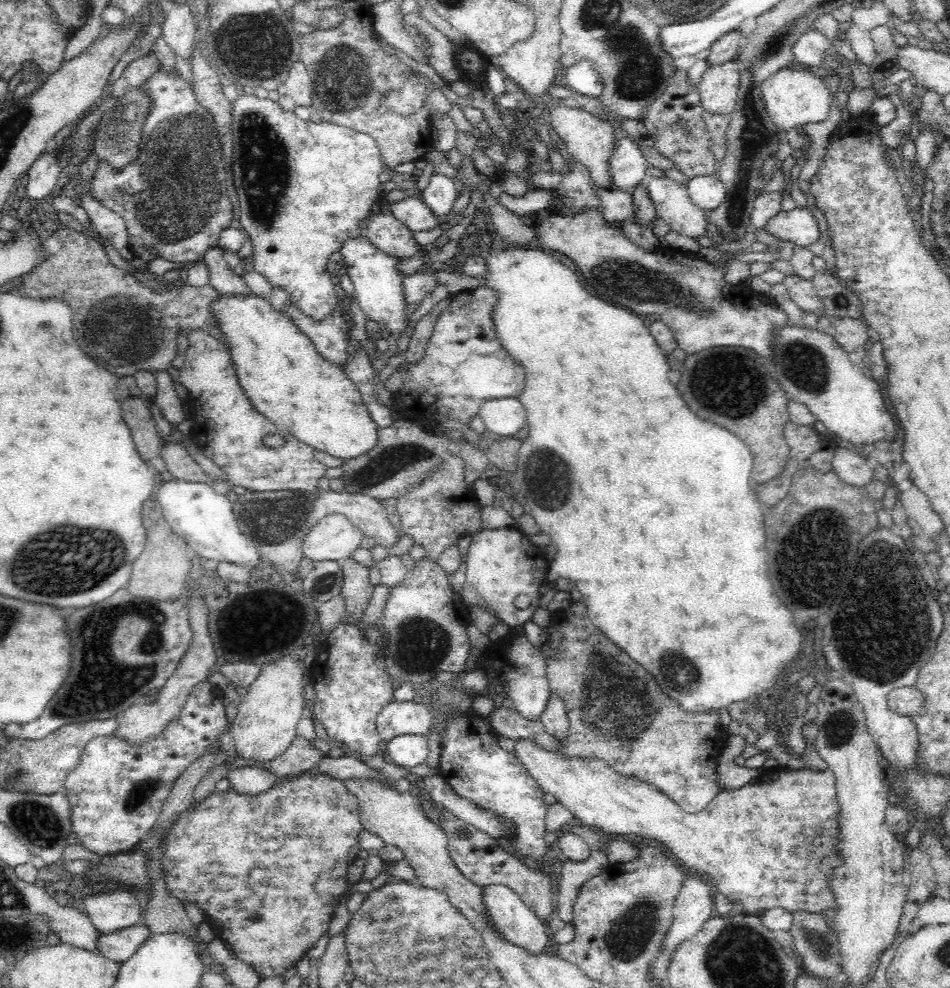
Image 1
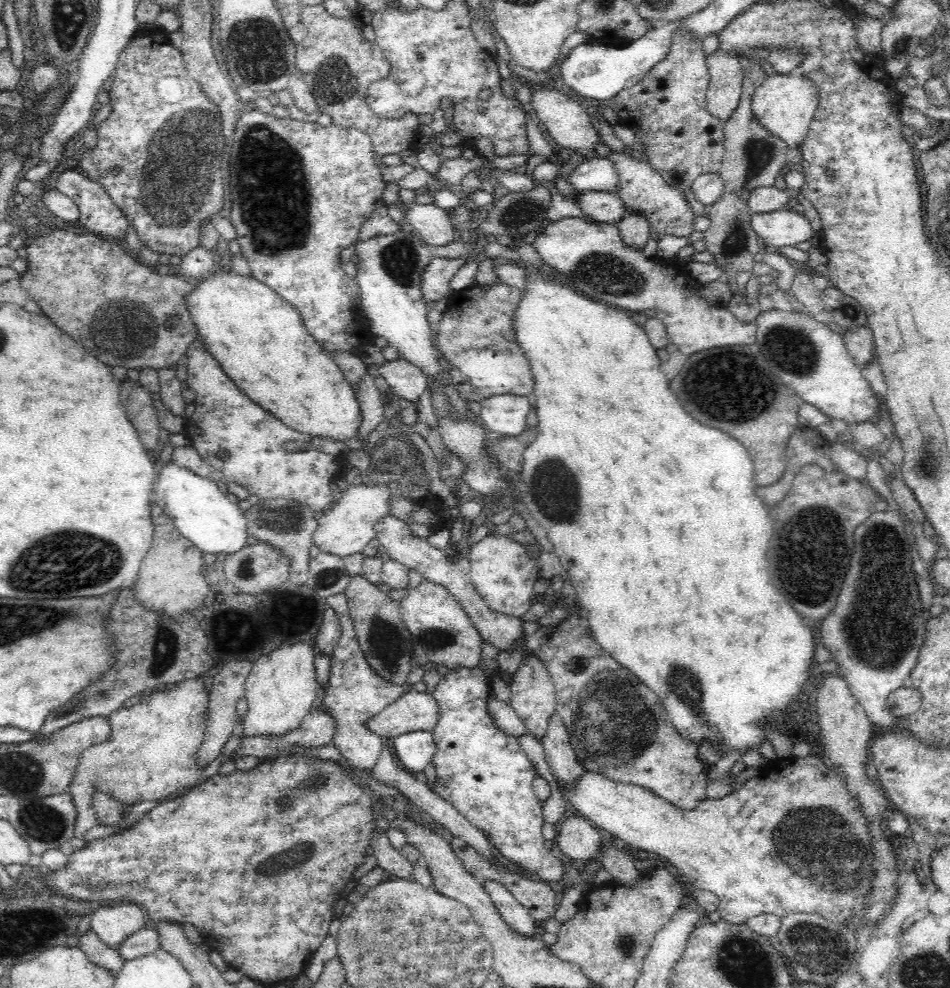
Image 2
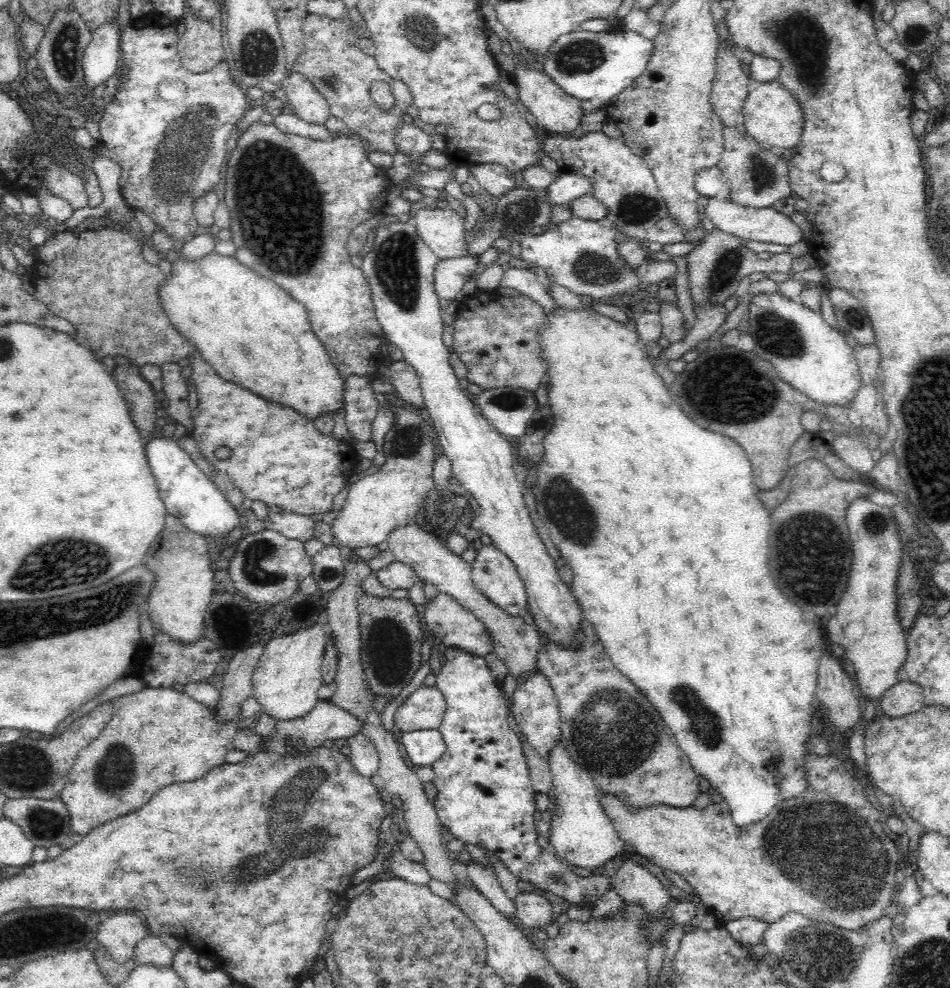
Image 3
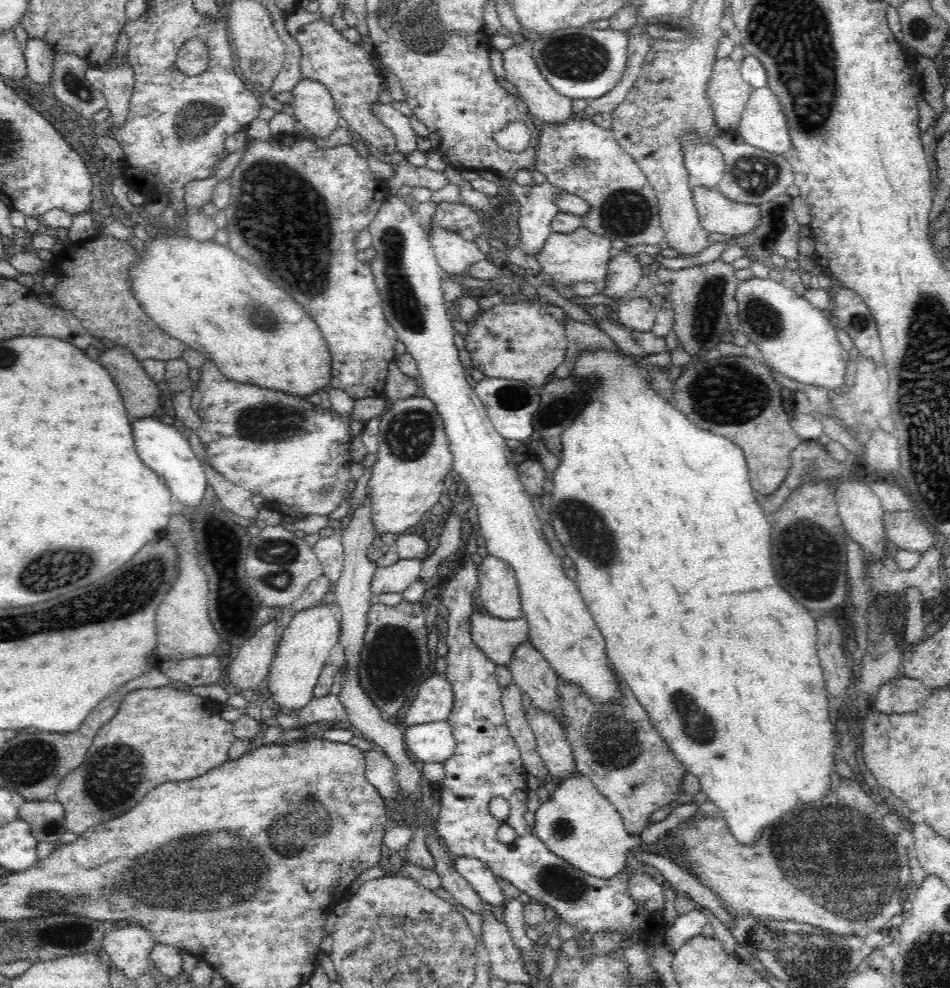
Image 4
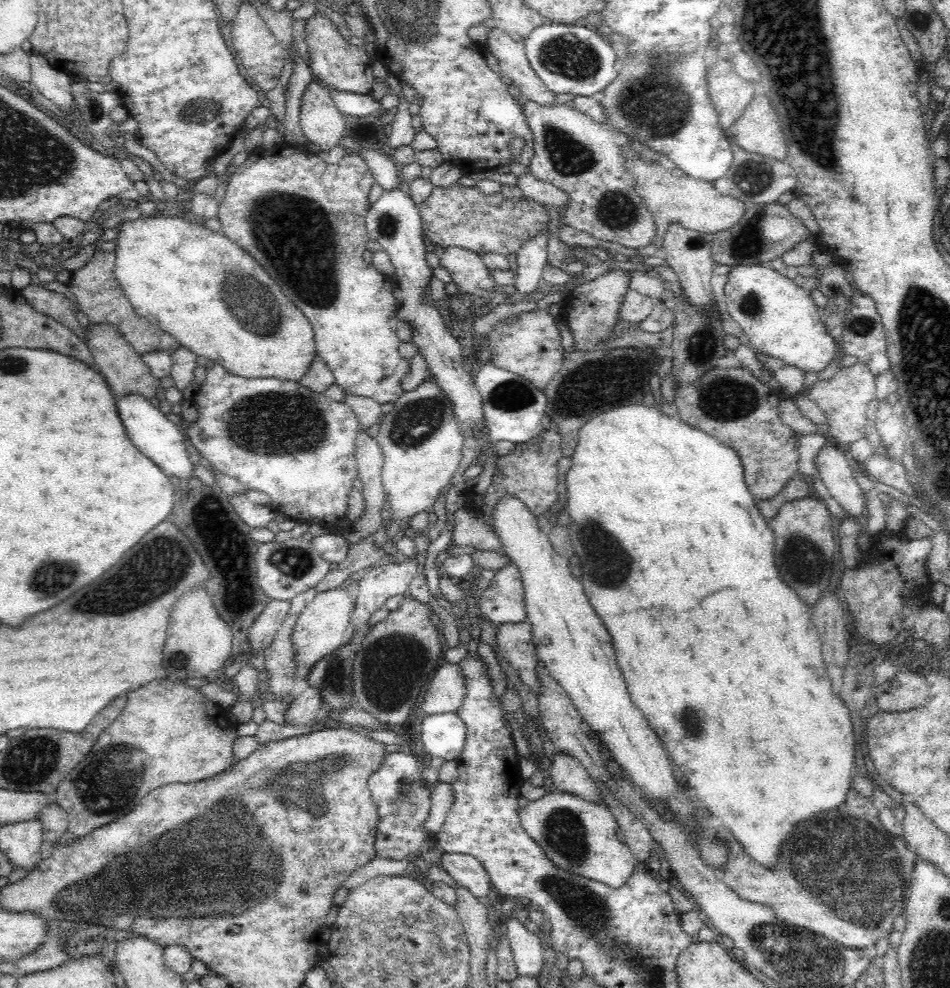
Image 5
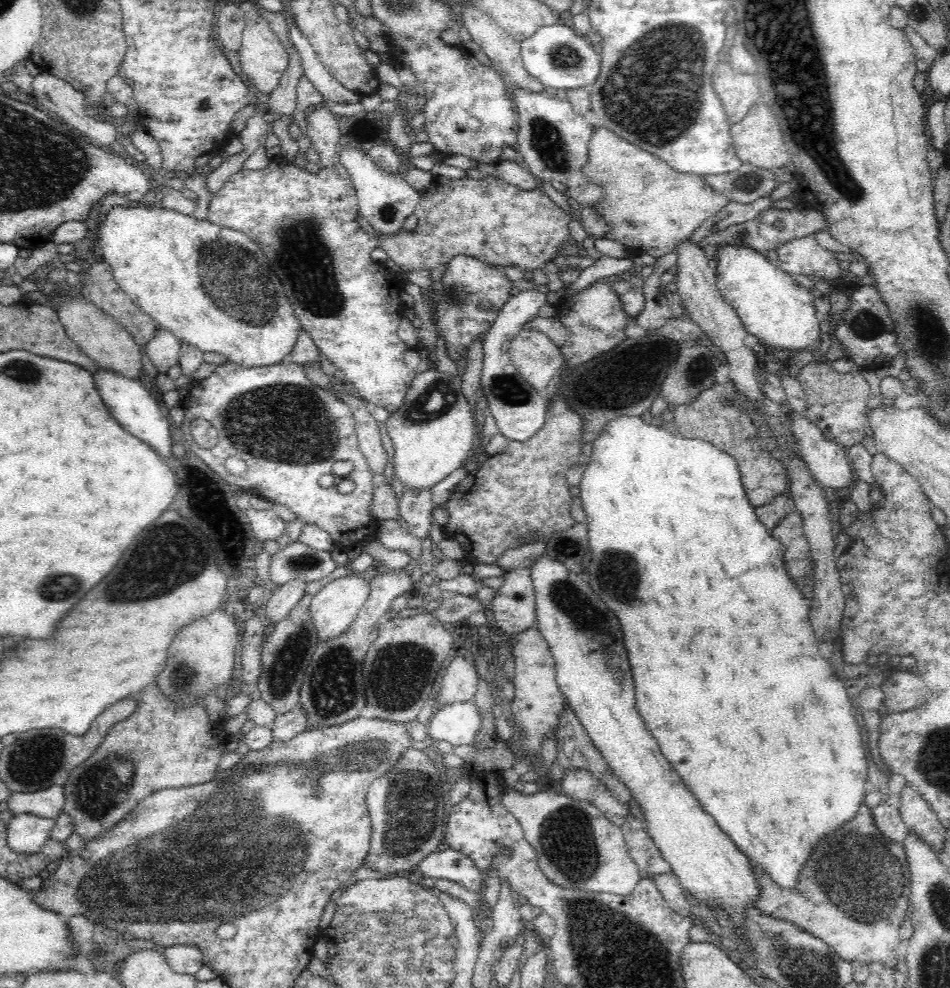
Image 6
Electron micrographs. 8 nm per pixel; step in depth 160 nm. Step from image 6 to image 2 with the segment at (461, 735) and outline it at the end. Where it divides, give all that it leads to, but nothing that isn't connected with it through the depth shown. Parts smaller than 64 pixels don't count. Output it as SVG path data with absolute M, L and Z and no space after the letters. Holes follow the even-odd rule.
M432 731L408 732L393 740L395 755L411 774L424 771L437 753L438 747Z

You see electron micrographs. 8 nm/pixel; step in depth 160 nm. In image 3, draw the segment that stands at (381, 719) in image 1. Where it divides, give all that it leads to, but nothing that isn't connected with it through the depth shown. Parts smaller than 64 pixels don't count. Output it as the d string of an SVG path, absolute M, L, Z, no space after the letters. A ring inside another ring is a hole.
M420 685L398 708L394 721L401 733L438 729L447 710L437 686ZM320 700L318 704L314 706L314 709L305 716L278 721L274 735L268 738L262 737L261 742L262 745L268 745L273 738L284 739L286 736L289 736L290 738L300 738L300 740L304 740L306 747L311 749L321 747L324 744L331 744L339 739L346 740L351 738L354 734L359 733L361 727L362 724L348 712L341 710L328 700Z

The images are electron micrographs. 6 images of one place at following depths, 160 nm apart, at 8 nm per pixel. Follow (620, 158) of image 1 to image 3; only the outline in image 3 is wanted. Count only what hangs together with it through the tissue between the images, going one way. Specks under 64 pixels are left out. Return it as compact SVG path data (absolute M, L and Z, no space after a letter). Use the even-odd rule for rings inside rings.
M561 173L545 189L550 207L569 204L582 195L590 193L590 180L576 175Z

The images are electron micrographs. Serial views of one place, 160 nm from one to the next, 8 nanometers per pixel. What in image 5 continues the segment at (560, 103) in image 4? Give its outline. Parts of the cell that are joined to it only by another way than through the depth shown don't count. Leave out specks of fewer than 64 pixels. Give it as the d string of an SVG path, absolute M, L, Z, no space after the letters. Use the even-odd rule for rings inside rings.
M486 23L484 47L498 60L500 74L511 80L512 90L520 99L533 100L539 105L554 104L554 93L536 75L526 55L523 43L516 42L491 23Z

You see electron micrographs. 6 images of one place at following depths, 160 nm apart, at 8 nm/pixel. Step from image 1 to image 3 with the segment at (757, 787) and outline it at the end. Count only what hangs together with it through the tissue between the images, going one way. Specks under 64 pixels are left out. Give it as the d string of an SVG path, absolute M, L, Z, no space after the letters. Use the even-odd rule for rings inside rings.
M808 754L806 777L809 787L804 792L777 804L766 820L746 828L737 828L732 823L726 801L686 808L656 805L635 813L614 795L600 792L599 801L616 826L620 839L636 848L638 854L653 860L656 866L680 874L695 888L719 924L742 916L752 916L770 924L794 912L846 930L868 928L886 914L886 909L894 902L896 888L900 885L896 881L896 873L902 868L905 858L900 864L900 852L880 823L881 810L876 812L874 807L850 808L852 798L862 798L863 788L861 784L858 786L850 765L832 756Z

